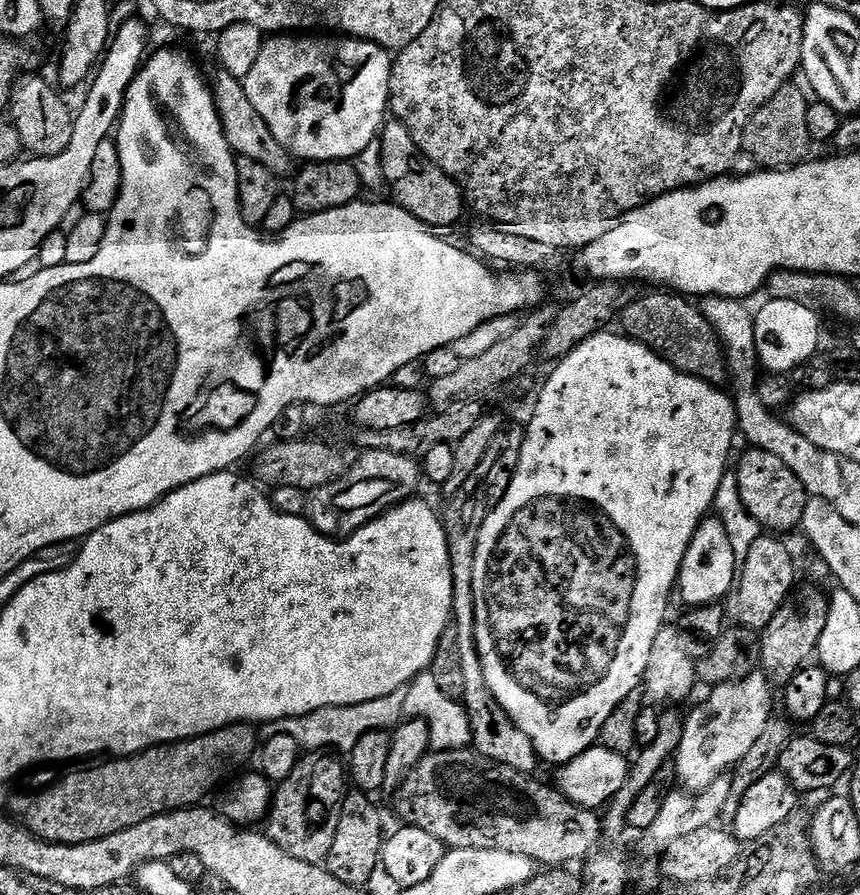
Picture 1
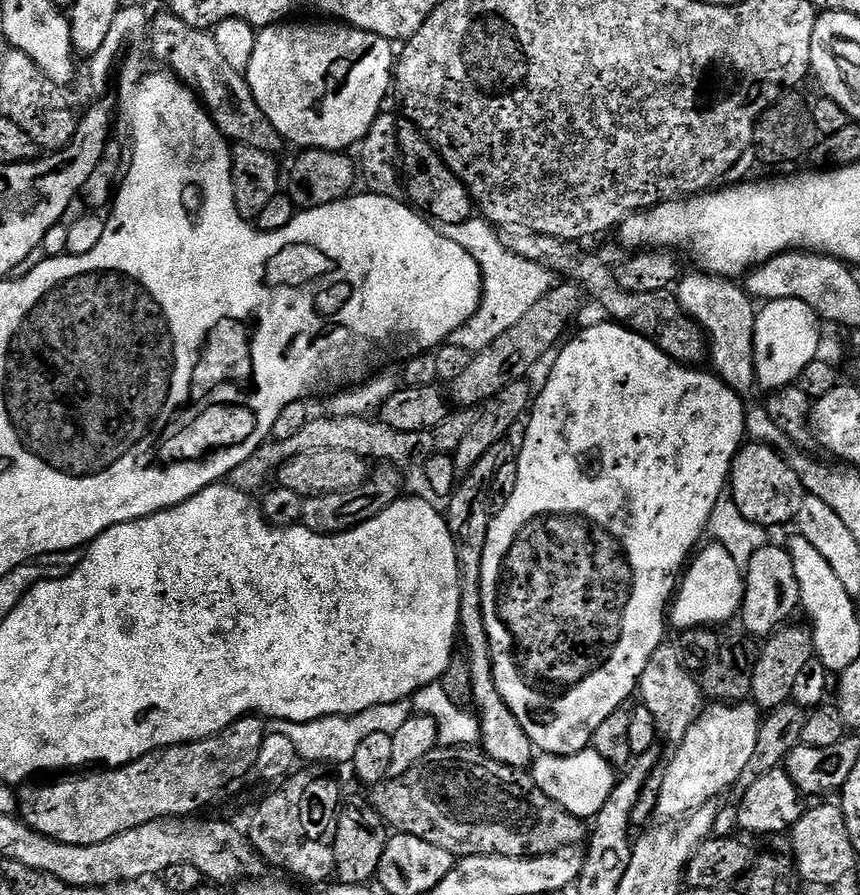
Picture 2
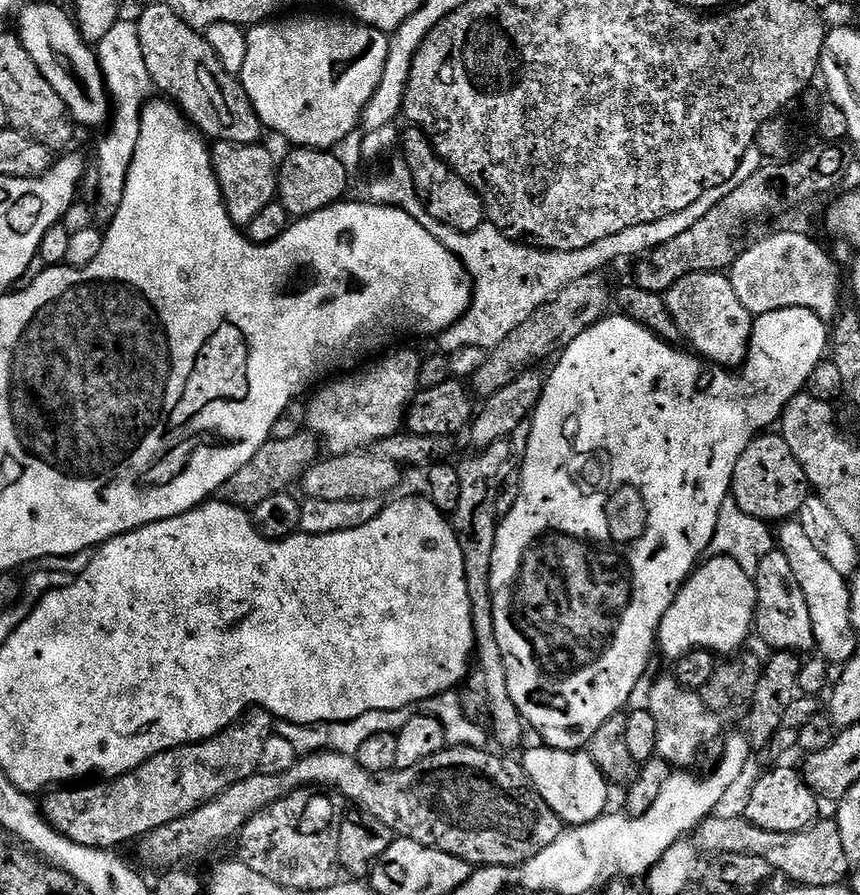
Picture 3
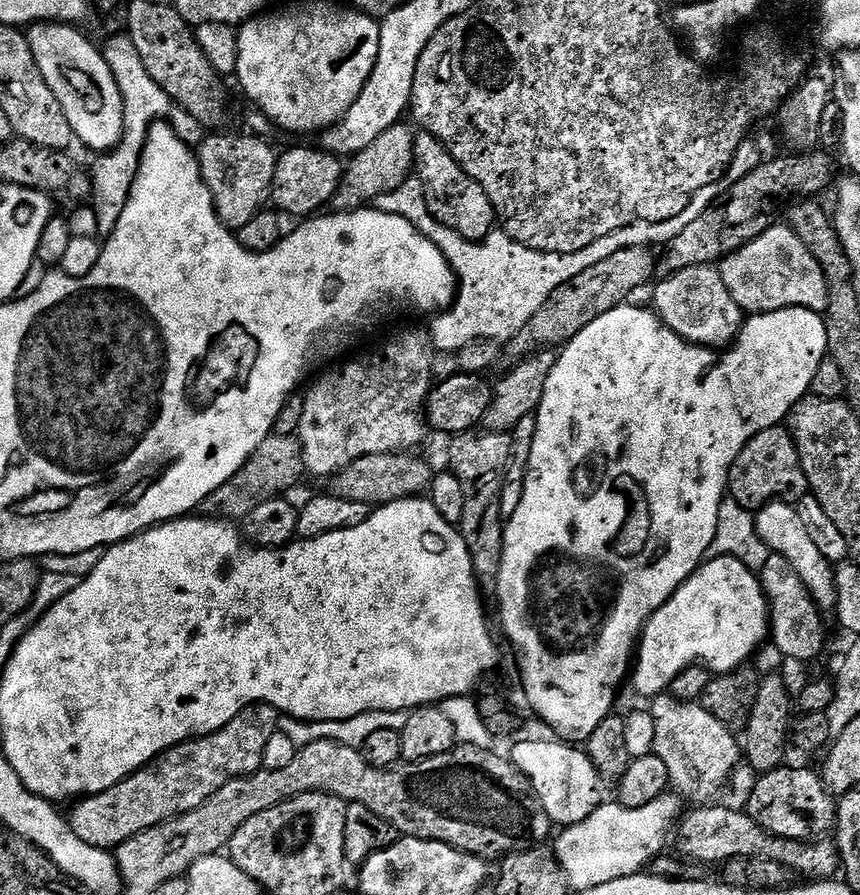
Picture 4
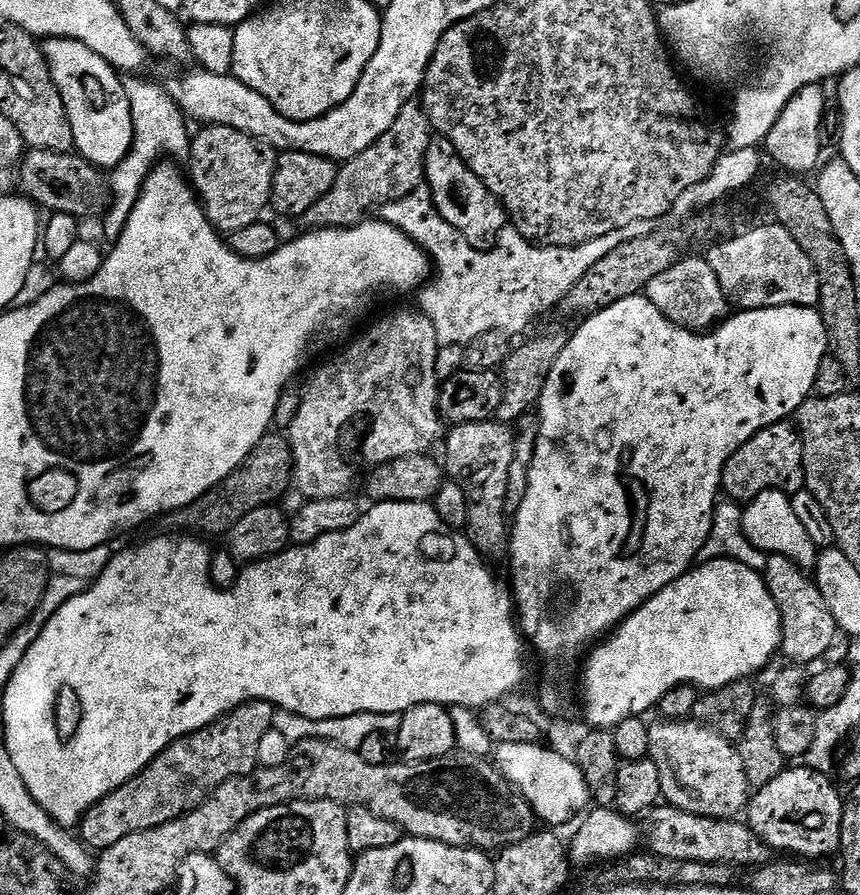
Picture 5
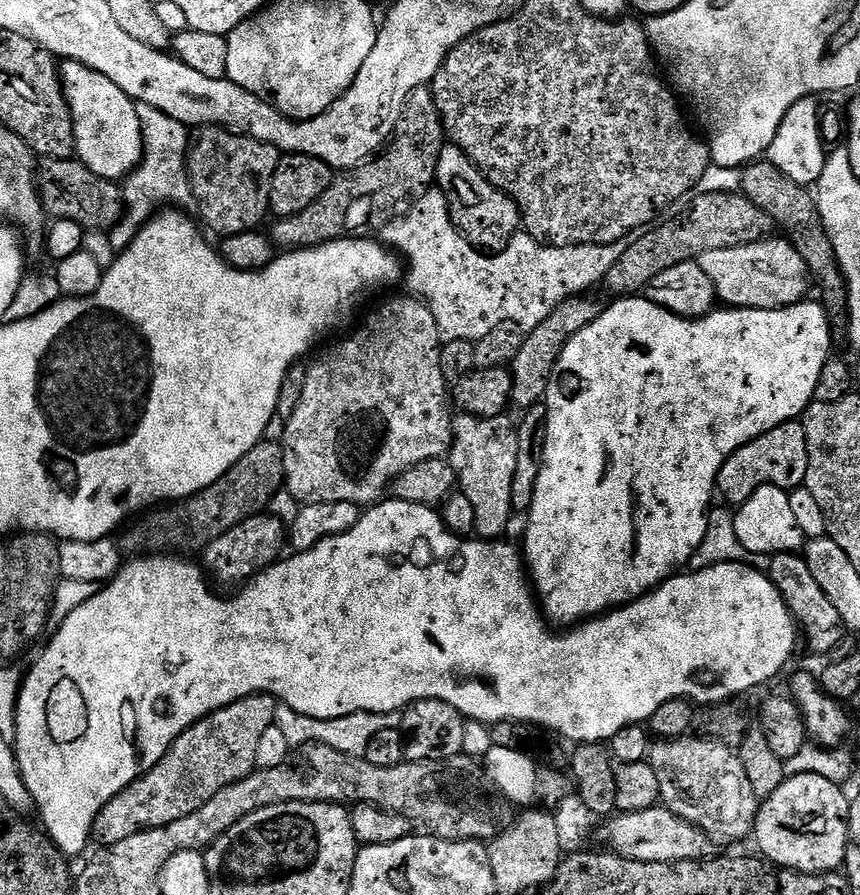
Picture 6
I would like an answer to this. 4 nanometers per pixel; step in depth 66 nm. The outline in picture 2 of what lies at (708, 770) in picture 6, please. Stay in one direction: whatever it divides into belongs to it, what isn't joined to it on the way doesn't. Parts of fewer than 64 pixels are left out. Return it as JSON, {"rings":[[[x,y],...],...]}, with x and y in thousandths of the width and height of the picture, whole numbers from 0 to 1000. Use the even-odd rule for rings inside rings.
{"rings":[[[780,718],[766,720],[756,731],[756,740],[751,740],[751,749],[747,749],[747,758],[742,762],[742,778],[745,778],[748,790],[760,798],[760,807],[765,811],[771,826],[790,829],[802,816],[802,811],[816,794],[816,774],[813,759],[800,752],[795,737],[786,724],[780,724]]]}

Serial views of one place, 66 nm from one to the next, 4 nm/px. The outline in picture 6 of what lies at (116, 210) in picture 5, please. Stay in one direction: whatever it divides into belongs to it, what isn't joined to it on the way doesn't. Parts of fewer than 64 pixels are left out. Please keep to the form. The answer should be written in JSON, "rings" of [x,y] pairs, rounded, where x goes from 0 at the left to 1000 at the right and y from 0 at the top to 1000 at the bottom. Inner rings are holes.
{"rings":[[[159,116],[164,134],[164,152],[167,160],[163,183],[142,201],[144,217],[144,245],[138,246],[124,260],[135,284],[145,282],[153,267],[167,256],[173,246],[192,230],[222,229],[223,206],[219,202],[219,172],[221,169],[221,144],[217,139],[202,136],[198,127],[179,123],[179,118]]]}

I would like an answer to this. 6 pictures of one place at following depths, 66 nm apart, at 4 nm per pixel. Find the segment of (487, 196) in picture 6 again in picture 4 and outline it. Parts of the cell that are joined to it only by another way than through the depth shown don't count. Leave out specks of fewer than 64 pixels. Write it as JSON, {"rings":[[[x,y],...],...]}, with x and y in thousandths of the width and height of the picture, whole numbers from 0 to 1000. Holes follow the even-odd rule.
{"rings":[[[490,146],[481,159],[481,197],[491,208],[500,240],[510,250],[517,250],[533,260],[538,268],[557,270],[578,254],[577,236],[560,208],[547,200],[542,190],[537,190],[537,185],[533,185],[530,178],[519,168],[516,160],[499,147]]]}

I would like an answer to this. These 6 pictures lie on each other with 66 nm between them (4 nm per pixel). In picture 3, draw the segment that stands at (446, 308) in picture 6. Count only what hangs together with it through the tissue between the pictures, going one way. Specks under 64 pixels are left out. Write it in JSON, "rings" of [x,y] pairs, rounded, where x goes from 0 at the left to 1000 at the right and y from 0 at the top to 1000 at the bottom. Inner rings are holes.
{"rings":[[[465,174],[453,180],[451,189],[440,193],[437,201],[429,203],[427,222],[431,227],[450,228],[452,232],[465,232],[477,239],[477,244],[481,244],[486,253],[509,266],[509,270],[514,270],[519,279],[527,282],[540,294],[540,303],[549,309],[548,342],[533,361],[524,362],[510,372],[509,389],[516,396],[524,396],[538,389],[576,389],[603,362],[615,358],[631,340],[642,335],[658,320],[672,315],[672,311],[701,305],[706,295],[726,291],[729,286],[748,287],[766,273],[779,270],[777,264],[786,259],[786,246],[774,242],[772,246],[762,246],[758,250],[743,250],[719,261],[709,261],[671,282],[629,279],[608,270],[592,268],[573,250],[566,248],[550,259],[534,259],[500,244],[484,217],[474,183]]]}

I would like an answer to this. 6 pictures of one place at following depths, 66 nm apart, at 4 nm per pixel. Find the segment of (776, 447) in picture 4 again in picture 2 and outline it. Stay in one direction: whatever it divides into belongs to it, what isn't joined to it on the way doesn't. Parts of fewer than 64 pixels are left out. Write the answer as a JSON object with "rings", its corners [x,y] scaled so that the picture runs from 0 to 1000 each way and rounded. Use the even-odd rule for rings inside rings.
{"rings":[[[870,494],[856,506],[849,533],[849,559],[858,570],[863,570],[863,574],[872,583],[887,585],[894,592],[901,591],[901,585],[916,585],[920,581],[922,584],[929,578],[936,553],[935,543],[928,530],[920,523],[917,511],[910,504],[893,496]]]}

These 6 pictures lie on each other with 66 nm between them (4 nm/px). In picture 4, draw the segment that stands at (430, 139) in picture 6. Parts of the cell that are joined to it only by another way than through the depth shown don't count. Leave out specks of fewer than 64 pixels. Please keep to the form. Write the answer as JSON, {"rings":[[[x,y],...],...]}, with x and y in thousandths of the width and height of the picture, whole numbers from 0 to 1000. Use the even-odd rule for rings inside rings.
{"rings":[[[466,136],[453,141],[453,145],[445,147],[429,165],[408,175],[407,182],[400,189],[400,203],[385,226],[385,231],[392,238],[407,238],[431,229],[441,219],[448,219],[451,215],[466,210],[480,196],[481,159],[485,149],[479,147],[480,140],[473,137]]]}

